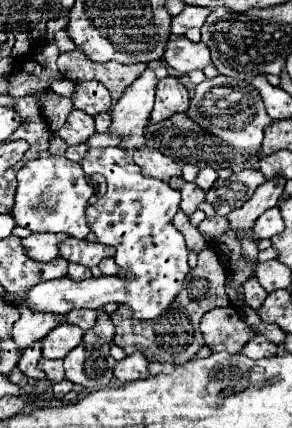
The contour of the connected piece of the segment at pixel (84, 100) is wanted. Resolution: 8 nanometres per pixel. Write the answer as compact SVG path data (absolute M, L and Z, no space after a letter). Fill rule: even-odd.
M90 80L90 82L78 82L76 90L72 94L74 108L84 110L86 114L96 116L98 112L110 110L110 94L104 84Z

